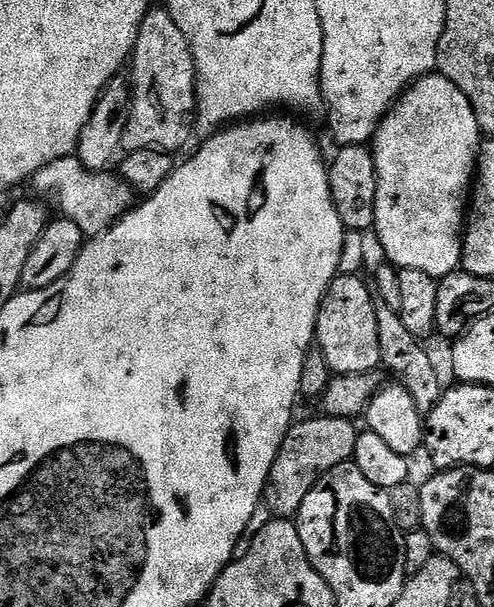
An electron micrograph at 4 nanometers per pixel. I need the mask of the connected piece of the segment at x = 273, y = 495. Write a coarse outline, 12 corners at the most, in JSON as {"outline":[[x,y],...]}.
{"outline":[[354,419],[292,423],[262,503],[294,518],[326,472],[355,455]]}

